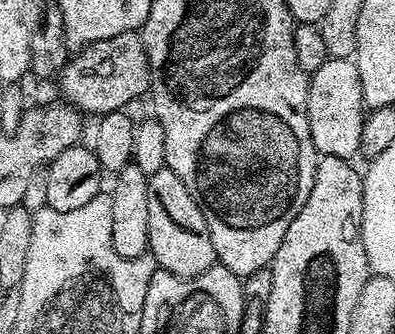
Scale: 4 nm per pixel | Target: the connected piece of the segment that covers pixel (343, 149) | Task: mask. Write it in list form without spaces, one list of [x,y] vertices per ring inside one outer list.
[[[328,58],[317,72],[310,75],[307,87],[307,115],[309,116],[309,132],[313,136],[313,144],[320,155],[341,156],[354,159],[361,144],[361,124],[365,107],[361,96],[361,76],[357,72],[351,58]]]

